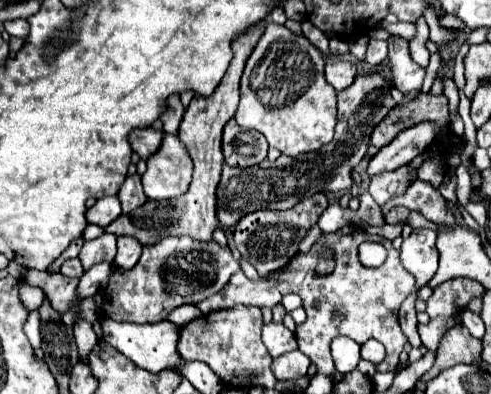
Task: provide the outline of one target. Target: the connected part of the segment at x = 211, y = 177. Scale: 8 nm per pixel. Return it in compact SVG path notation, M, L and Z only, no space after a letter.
M265 21L255 23L251 29L247 29L247 33L239 35L231 45L233 49L233 61L223 77L223 83L217 85L217 89L213 91L211 97L199 97L195 95L193 101L189 103L189 107L185 109L181 127L179 127L179 139L191 139L191 159L195 163L193 169L193 181L187 189L187 193L183 193L183 197L175 197L171 203L167 205L159 205L151 199L147 199L141 209L131 211L129 215L121 215L117 217L111 225L105 227L107 233L113 235L131 235L135 239L141 241L141 245L155 245L155 241L161 241L167 235L189 235L195 241L213 241L213 231L219 227L219 219L215 217L215 209L217 209L217 185L219 185L219 177L221 177L221 167L223 167L223 151L221 151L221 135L223 135L223 127L225 123L235 115L237 103L239 103L239 81L243 75L243 67L247 57L251 55L253 47L257 45L259 37L263 35L263 27Z

